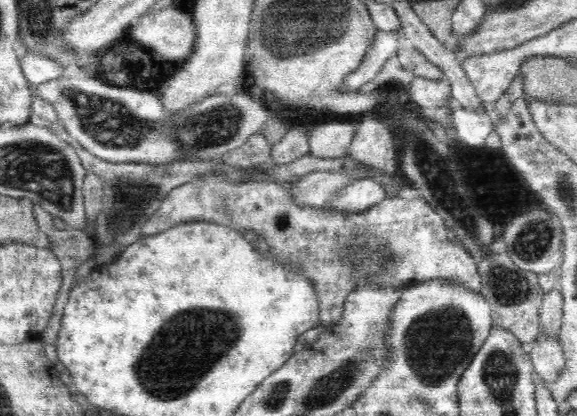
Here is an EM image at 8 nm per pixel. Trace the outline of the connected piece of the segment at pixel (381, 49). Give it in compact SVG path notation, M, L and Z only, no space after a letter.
M378 30L372 45L367 47L360 66L338 88L344 92L358 92L362 85L372 81L381 71L386 60L397 53L398 35L399 30Z

